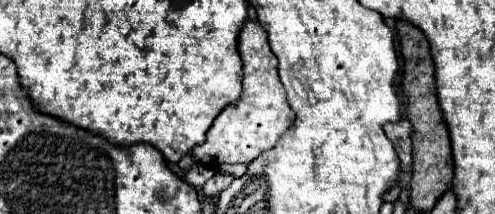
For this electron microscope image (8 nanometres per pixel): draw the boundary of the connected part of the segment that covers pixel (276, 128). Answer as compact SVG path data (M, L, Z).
M246 19L238 35L238 51L244 65L242 95L238 101L224 107L208 129L206 141L194 149L194 159L208 165L220 167L224 163L250 163L266 149L274 147L280 135L294 123L294 111L286 101L284 87L278 77L278 59L272 53L266 31L258 21Z

